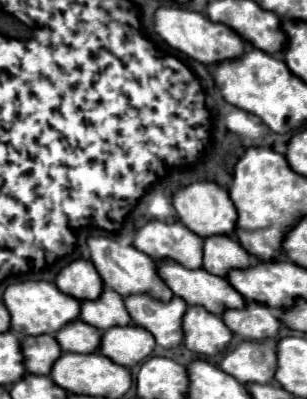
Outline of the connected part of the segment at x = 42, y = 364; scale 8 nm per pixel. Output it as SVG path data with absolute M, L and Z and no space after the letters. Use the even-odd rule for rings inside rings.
M27 336L21 342L23 356L25 356L25 366L29 372L35 372L37 376L49 376L55 360L61 356L61 346L59 342L49 336Z

